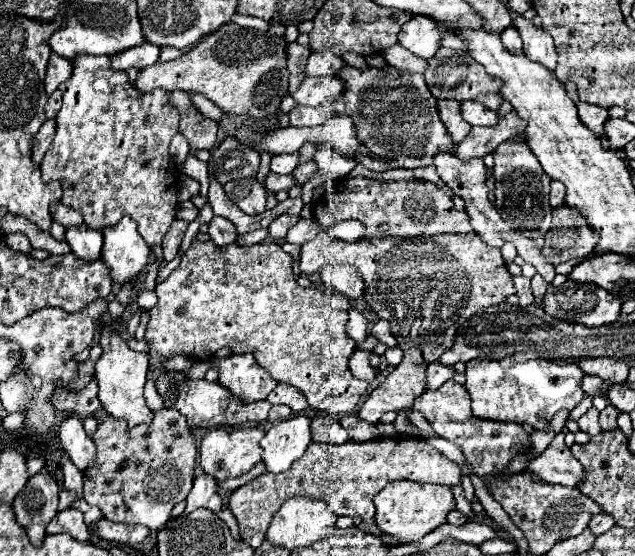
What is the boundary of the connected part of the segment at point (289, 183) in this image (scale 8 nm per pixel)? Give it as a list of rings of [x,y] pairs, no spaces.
[[[269,171],[269,175],[265,177],[265,187],[271,193],[277,193],[281,189],[291,189],[293,185],[295,185],[295,181],[293,181],[291,175],[275,175],[275,173]]]

